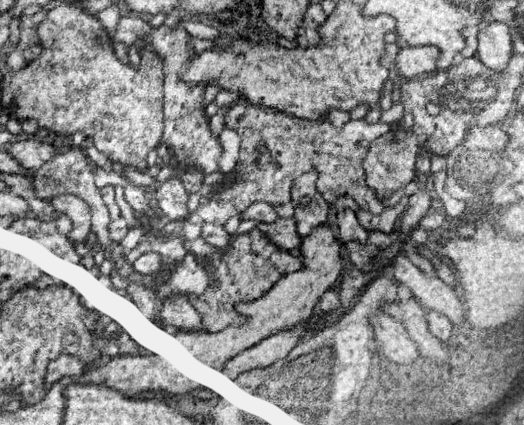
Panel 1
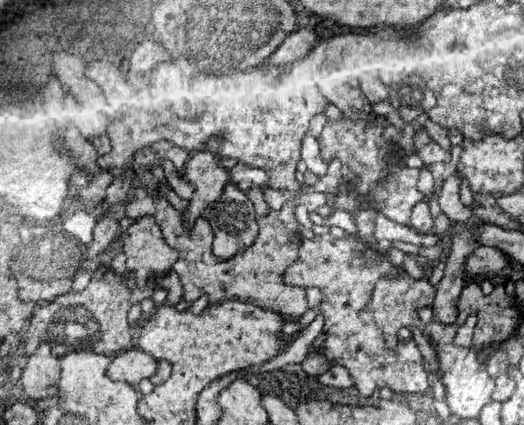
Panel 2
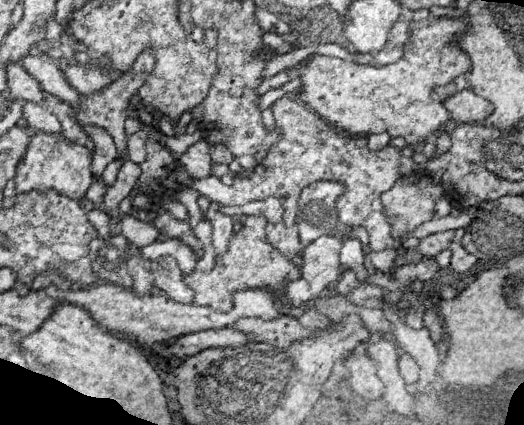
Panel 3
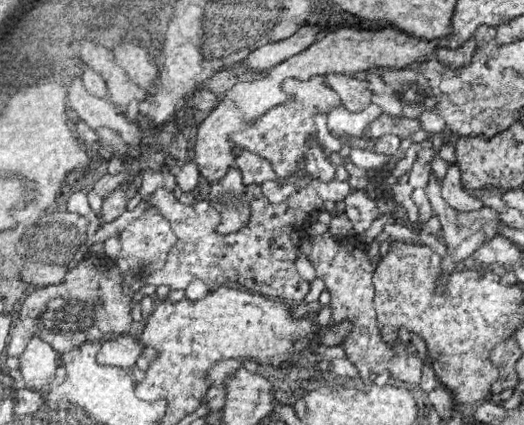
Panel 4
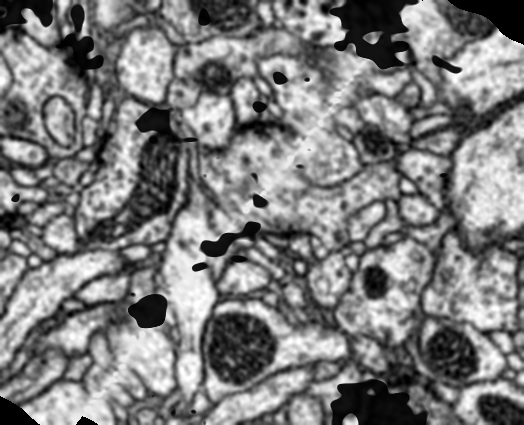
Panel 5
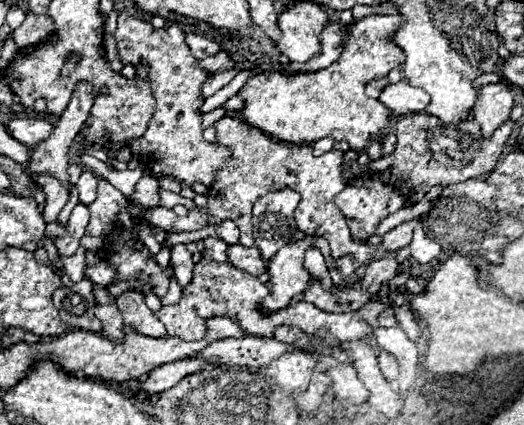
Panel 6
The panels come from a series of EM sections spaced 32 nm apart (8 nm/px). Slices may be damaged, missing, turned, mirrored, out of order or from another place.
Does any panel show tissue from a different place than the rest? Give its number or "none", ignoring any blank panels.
5

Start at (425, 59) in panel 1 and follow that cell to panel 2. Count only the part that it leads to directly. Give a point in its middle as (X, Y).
(134, 364)

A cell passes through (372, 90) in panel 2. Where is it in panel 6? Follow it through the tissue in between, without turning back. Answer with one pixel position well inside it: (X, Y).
(112, 322)

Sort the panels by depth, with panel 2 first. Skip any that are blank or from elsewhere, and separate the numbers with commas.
2, 6, 3, 4, 1

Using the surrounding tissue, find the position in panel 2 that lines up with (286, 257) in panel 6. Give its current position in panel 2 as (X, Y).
(214, 186)

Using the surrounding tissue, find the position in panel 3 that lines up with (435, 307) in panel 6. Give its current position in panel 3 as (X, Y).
(466, 316)

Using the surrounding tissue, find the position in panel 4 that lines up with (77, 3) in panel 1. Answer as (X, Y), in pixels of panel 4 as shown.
(461, 398)

